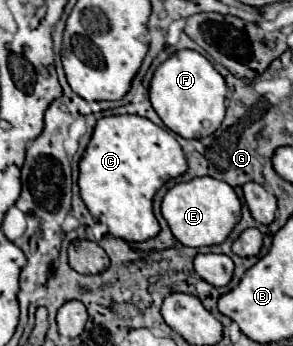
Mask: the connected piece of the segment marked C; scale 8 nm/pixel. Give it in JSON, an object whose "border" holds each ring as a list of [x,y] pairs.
{"border":[[[104,116],[80,160],[80,198],[96,222],[108,226],[110,234],[126,242],[144,242],[160,232],[152,212],[156,190],[170,178],[186,172],[186,158],[174,134],[142,116]]]}

